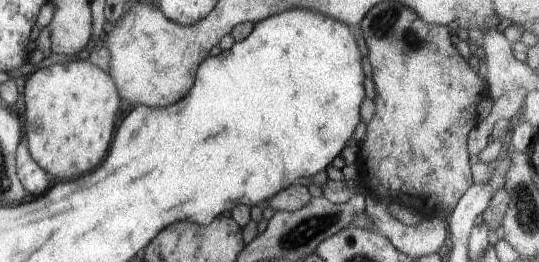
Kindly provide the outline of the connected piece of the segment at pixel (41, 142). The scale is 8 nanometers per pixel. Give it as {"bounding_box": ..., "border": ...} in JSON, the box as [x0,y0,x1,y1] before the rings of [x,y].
{"bounding_box":[23,60,119,179],"border":[[[89,60],[56,62],[37,69],[25,82],[23,133],[28,152],[49,177],[73,179],[99,165],[113,137],[119,99],[112,77]]]}

